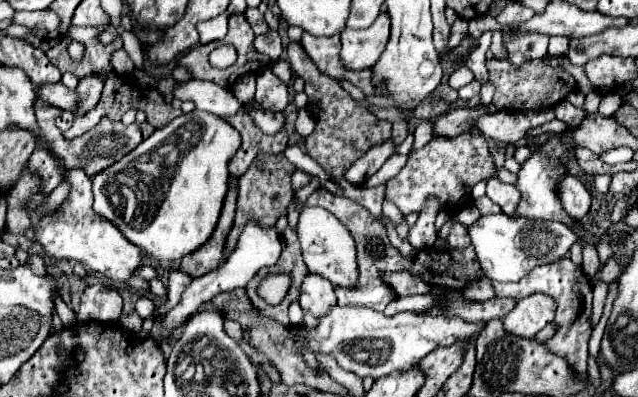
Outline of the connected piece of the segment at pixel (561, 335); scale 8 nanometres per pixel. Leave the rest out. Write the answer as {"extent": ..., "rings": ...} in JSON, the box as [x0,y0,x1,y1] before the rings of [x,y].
{"extent":[492,257,592,375],"rings":[[[568,257],[556,261],[556,263],[548,263],[548,265],[540,265],[540,267],[534,267],[524,279],[520,279],[518,283],[498,283],[494,281],[492,283],[498,297],[512,297],[512,299],[522,299],[522,297],[528,297],[532,293],[546,293],[550,295],[558,309],[556,309],[556,323],[560,325],[558,333],[546,341],[548,349],[560,357],[564,357],[572,369],[580,375],[586,373],[586,359],[588,359],[588,339],[590,339],[590,313],[586,311],[586,299],[590,301],[592,299],[592,285],[588,281],[588,277],[582,273],[582,267],[580,265],[574,265]]]}

